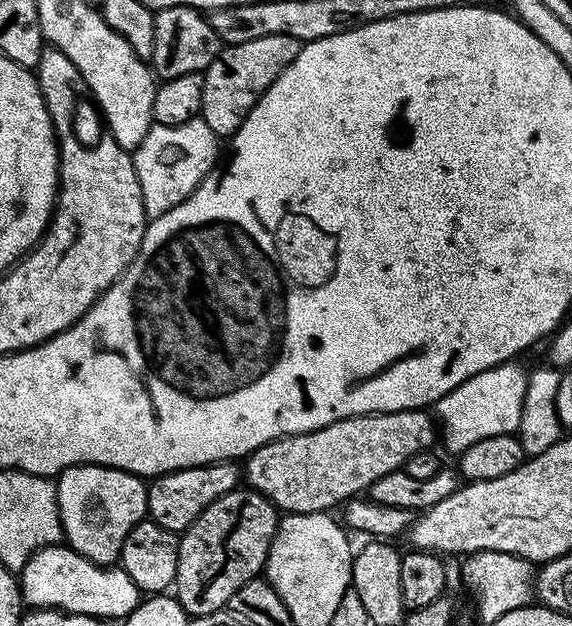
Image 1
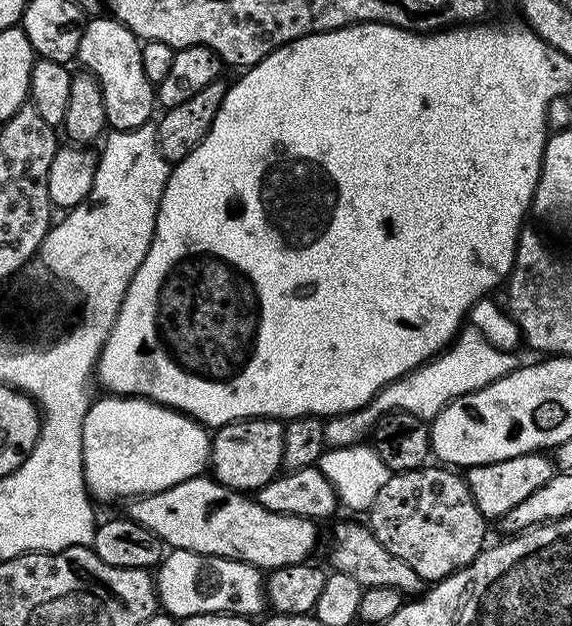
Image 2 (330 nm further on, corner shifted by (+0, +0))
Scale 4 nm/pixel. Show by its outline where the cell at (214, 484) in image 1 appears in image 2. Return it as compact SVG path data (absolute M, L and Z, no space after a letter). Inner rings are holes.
M235 420L215 429L211 437L210 472L222 486L236 492L255 493L281 471L284 463L284 424L278 420Z

